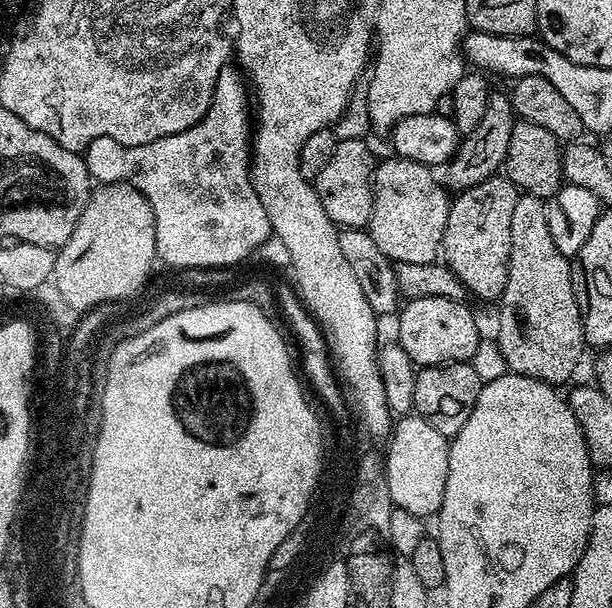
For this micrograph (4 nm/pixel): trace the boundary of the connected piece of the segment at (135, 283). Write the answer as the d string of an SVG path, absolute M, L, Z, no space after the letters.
M102 183L91 192L72 235L57 250L52 286L58 292L59 302L79 311L94 309L111 301L124 301L133 298L137 289L149 279L150 268L157 257L156 223L148 199L132 185Z

